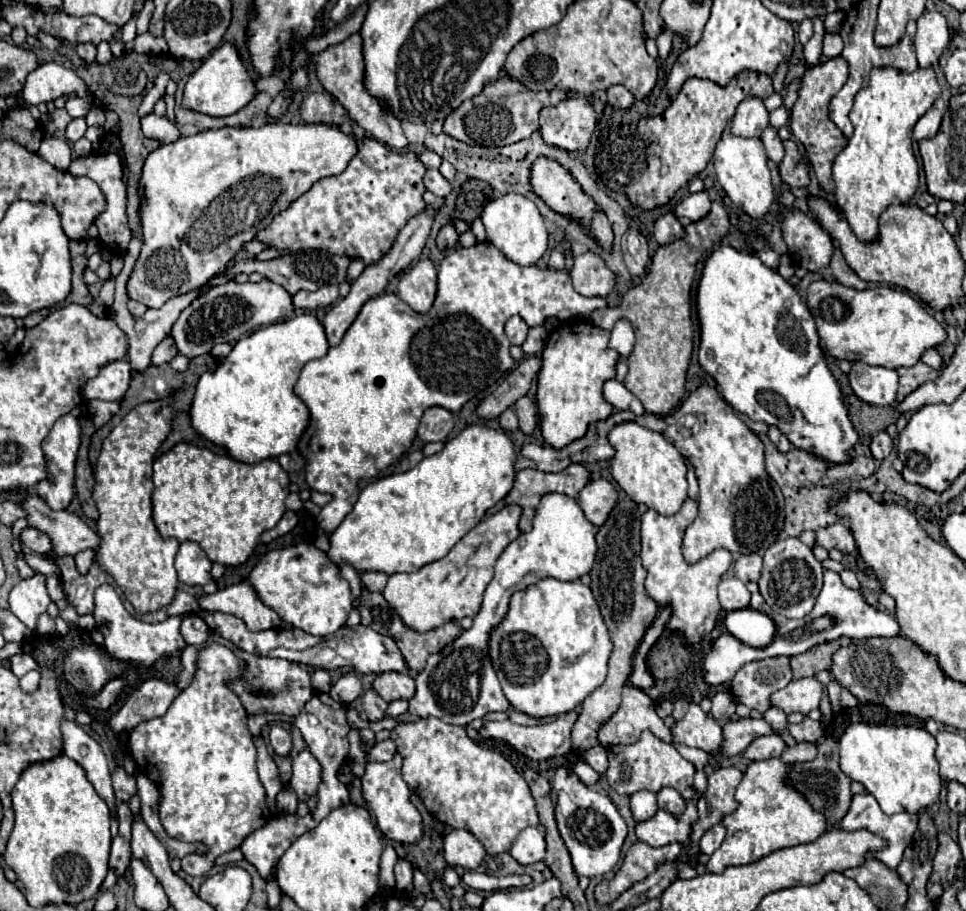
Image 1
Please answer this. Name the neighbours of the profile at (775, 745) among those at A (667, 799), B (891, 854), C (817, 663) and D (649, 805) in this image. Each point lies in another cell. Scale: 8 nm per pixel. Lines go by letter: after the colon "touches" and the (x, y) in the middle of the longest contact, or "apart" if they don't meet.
A: apart
B: apart
C: apart
D: apart

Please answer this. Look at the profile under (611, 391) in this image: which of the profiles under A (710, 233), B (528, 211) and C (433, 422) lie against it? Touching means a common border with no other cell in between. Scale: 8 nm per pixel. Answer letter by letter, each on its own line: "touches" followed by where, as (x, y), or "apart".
A: touches (635, 396)
B: apart
C: apart

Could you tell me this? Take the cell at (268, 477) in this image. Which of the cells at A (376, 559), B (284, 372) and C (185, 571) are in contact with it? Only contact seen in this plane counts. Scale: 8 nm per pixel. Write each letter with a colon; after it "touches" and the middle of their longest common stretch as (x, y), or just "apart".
A: apart
B: touches (249, 463)
C: touches (192, 541)

